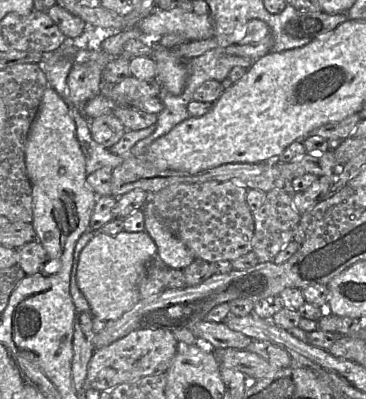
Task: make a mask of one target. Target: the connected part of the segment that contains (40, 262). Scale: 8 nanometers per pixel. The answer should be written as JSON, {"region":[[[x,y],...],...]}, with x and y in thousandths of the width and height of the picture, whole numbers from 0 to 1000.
{"region":[[[93,602],[68,612],[49,629],[49,664],[71,689],[145,689],[164,674],[164,654],[131,649],[131,639],[117,614]]]}

